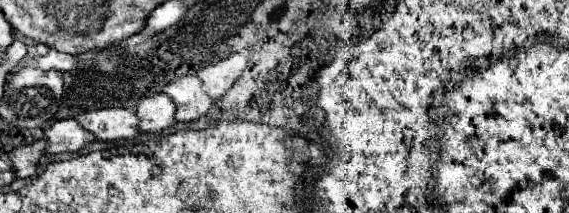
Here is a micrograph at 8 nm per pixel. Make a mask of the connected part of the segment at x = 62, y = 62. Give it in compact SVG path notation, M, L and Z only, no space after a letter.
M50 48L50 52L42 58L38 58L38 62L36 62L36 66L42 68L42 70L52 70L54 68L54 70L60 70L60 72L70 72L70 70L78 68L78 64L80 64L78 56L62 54L54 48Z

